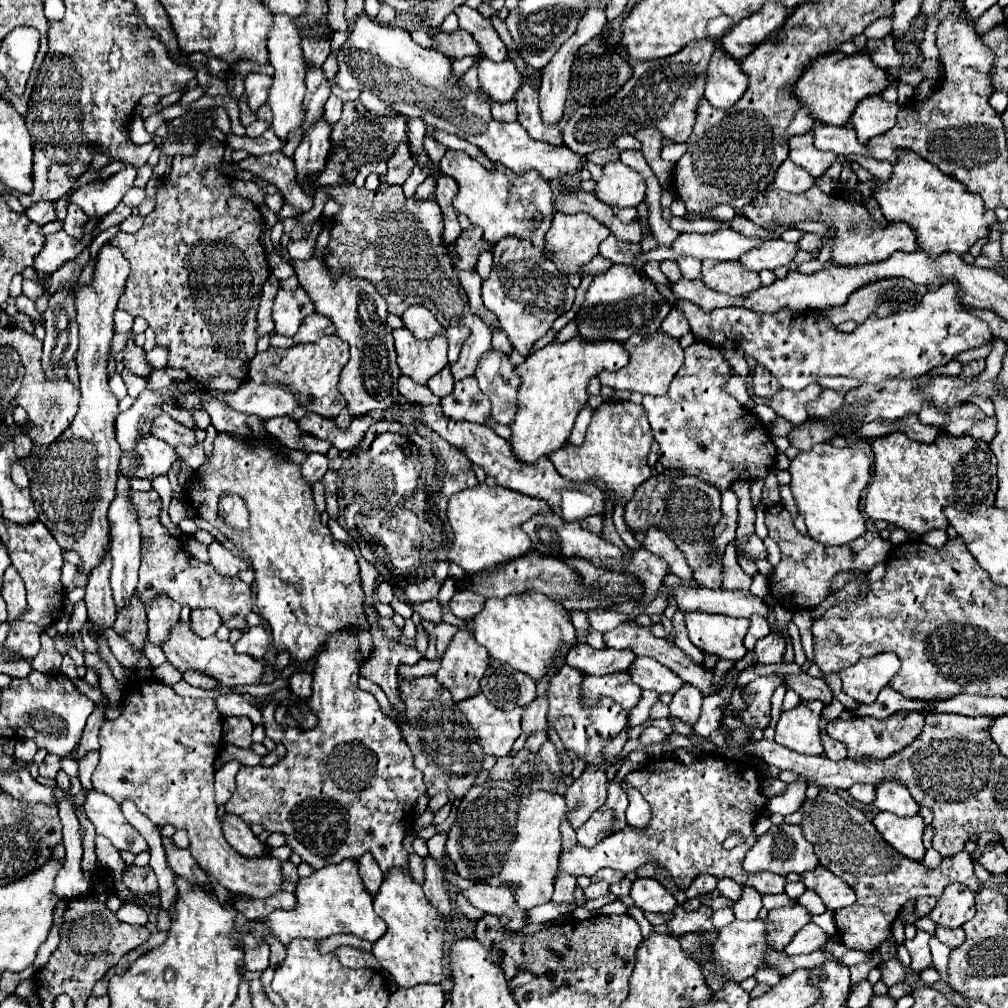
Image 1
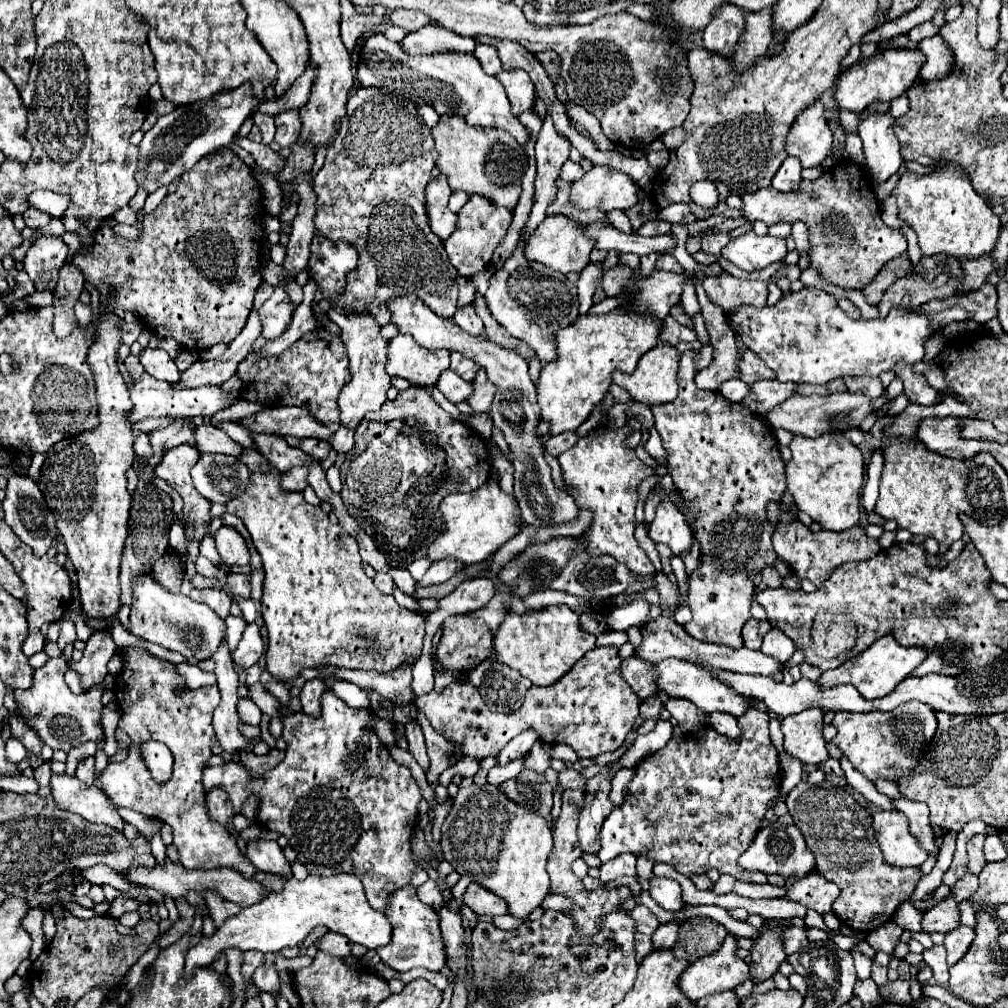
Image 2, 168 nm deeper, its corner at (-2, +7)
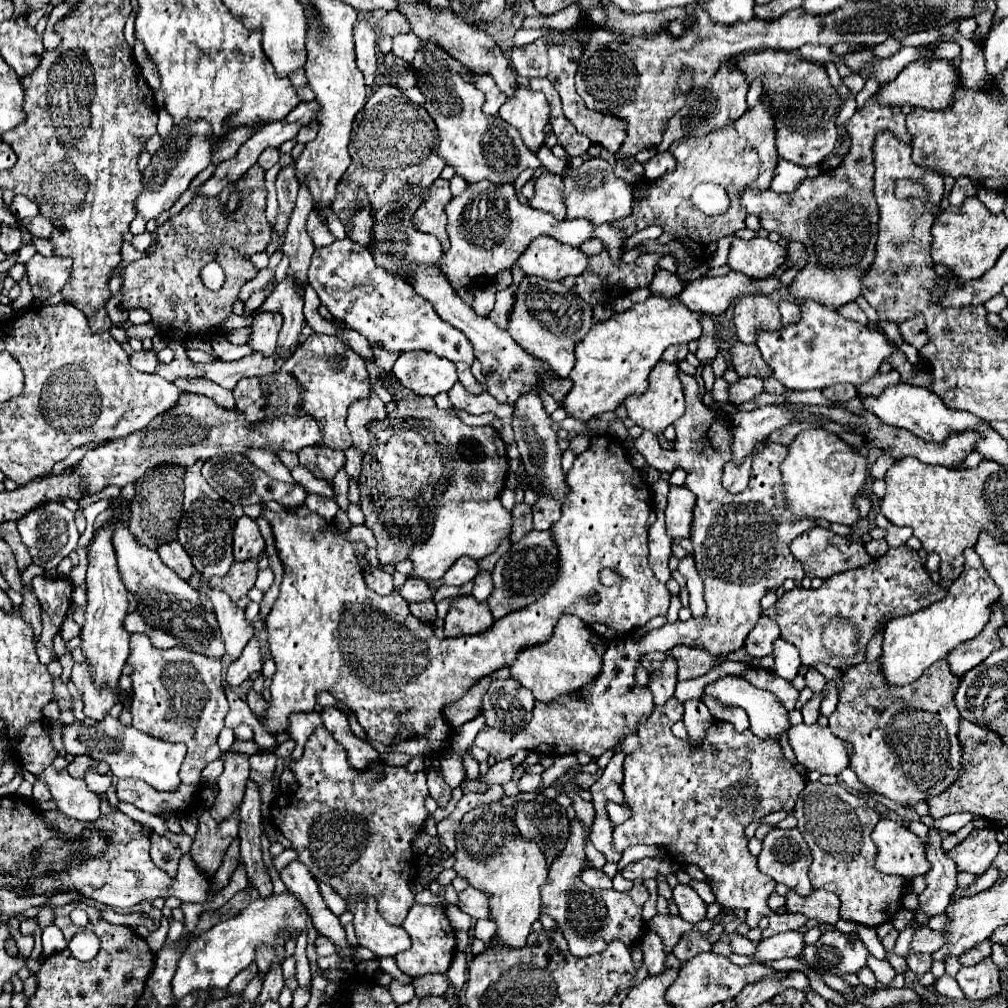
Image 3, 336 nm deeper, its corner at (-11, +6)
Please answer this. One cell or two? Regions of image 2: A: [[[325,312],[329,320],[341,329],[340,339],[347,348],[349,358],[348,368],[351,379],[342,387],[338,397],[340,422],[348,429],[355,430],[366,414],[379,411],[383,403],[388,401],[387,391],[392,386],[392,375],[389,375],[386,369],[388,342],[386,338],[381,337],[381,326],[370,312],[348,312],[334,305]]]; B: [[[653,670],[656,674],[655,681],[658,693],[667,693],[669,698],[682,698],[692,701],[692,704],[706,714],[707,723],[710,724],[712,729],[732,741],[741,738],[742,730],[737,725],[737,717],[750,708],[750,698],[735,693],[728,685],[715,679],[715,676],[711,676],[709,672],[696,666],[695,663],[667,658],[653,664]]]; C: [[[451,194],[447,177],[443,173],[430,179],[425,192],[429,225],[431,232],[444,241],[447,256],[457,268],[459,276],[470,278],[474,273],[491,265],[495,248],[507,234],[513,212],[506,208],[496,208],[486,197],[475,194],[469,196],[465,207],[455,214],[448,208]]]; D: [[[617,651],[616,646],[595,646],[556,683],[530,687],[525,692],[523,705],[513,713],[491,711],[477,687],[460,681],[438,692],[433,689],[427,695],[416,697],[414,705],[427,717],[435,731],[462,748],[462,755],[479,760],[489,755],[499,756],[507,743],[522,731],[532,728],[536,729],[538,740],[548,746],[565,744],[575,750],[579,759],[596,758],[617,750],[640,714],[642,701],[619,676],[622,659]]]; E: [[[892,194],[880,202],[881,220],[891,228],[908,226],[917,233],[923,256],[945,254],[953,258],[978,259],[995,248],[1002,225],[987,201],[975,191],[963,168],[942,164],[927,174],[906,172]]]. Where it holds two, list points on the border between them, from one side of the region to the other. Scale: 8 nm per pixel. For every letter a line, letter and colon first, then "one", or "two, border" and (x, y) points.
A: one
B: two, border (707, 716), (715, 710), (719, 710), (730, 712), (736, 718)
C: two, border (456, 214), (455, 227), (444, 241)
D: one
E: two, border (892, 193), (895, 205), (898, 208), (897, 215), (907, 225)

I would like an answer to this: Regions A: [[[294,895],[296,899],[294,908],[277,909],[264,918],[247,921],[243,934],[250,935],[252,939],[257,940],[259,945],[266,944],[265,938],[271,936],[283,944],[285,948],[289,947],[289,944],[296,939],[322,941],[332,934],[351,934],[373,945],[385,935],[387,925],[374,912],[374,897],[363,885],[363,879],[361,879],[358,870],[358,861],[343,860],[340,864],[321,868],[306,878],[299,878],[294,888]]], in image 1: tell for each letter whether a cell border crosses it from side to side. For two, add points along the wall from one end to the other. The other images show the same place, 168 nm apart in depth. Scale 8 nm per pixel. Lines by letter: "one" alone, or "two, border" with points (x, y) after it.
A: one

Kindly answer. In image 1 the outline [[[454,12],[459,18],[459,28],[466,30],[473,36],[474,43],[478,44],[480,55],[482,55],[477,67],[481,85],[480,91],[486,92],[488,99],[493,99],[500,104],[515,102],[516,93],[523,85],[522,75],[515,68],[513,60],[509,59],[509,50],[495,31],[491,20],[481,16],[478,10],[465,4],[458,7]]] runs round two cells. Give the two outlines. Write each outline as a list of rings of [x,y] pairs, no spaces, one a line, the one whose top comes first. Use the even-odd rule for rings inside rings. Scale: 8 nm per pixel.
[[[465,4],[454,12],[459,18],[459,28],[473,36],[474,43],[478,44],[482,57],[493,62],[503,62],[509,59],[509,50],[495,31],[491,20]]]
[[[481,57],[478,67],[480,91],[486,92],[488,99],[496,102],[512,103],[516,101],[516,93],[523,85],[522,75],[515,68],[513,60],[493,62]]]

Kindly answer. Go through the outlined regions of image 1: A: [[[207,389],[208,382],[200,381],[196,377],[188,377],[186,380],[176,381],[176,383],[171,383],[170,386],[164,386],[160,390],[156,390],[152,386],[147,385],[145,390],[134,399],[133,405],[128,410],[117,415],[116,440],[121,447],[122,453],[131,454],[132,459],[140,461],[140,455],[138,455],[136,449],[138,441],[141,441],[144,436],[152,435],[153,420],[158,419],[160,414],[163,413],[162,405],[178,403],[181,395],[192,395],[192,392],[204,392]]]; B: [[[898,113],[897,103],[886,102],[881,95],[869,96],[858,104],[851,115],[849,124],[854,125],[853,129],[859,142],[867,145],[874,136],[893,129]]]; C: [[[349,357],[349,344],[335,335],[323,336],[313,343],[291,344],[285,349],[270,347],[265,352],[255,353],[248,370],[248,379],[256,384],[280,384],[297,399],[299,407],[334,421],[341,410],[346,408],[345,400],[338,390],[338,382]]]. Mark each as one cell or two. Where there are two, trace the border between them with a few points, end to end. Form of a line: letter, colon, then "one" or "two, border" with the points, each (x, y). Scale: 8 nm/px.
A: one
B: one
C: one

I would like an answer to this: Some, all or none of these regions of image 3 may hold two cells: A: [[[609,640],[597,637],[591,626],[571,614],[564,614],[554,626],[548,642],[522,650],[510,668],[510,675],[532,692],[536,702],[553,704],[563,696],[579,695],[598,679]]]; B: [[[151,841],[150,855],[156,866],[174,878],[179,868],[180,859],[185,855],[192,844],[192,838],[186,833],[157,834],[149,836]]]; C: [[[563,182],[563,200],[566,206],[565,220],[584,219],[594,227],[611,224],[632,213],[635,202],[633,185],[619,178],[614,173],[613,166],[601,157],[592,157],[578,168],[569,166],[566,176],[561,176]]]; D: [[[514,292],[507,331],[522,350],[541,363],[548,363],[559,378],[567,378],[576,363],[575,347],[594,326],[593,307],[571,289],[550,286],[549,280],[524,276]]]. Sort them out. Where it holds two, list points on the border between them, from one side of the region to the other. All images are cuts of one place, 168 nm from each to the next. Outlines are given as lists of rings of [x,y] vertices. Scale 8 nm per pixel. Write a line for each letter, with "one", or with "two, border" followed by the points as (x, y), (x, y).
A: one
B: one
C: one
D: one

